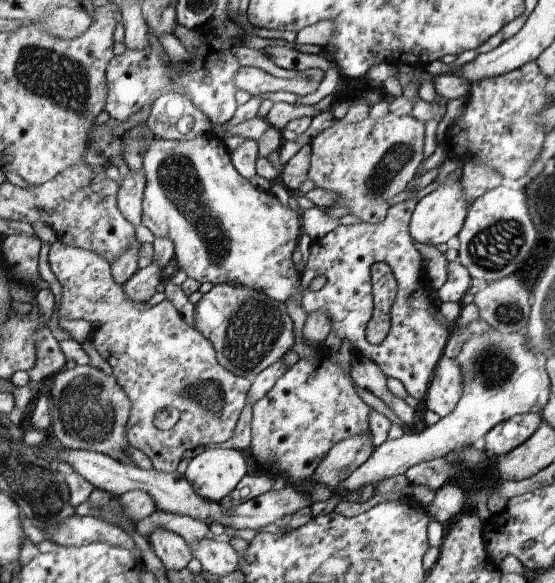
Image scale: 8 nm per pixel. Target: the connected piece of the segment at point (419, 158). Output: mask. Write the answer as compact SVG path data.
M387 113L387 116L381 118L373 118L371 116L361 120L357 123L352 124L341 124L341 122L335 122L331 128L324 130L321 134L318 134L310 142L310 167L308 168L308 180L313 184L313 187L324 188L327 190L333 190L341 198L347 200L346 204L338 206L347 206L349 208L350 214L354 214L357 218L360 218L363 223L380 223L386 218L385 212L389 210L389 200L395 196L395 194L403 194L405 186L409 184L409 180L413 180L415 172L417 172L417 166L423 162L423 158L426 157L425 154L425 138L426 138L426 125L423 121L417 120L414 116L407 114L402 117L397 115Z

